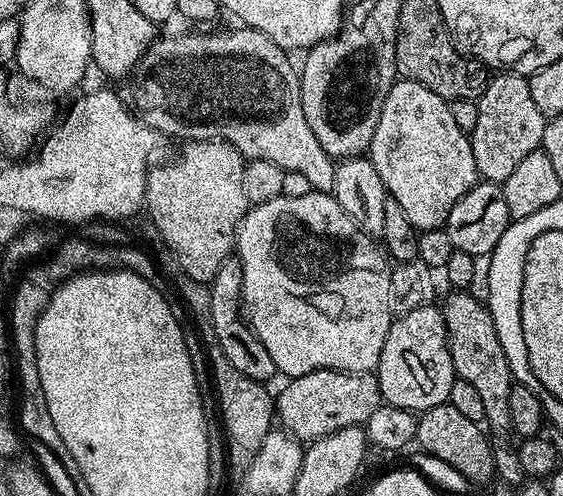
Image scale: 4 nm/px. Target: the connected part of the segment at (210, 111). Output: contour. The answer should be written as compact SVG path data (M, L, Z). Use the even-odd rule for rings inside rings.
M245 25L235 26L235 31L218 31L215 35L166 35L155 38L145 53L142 54L142 60L138 62L137 67L132 72L134 84L130 87L130 99L133 110L139 119L146 123L153 131L158 132L159 136L175 135L181 141L190 141L195 139L217 139L228 145L235 147L242 155L243 160L259 159L260 161L272 161L272 165L280 165L282 171L291 171L300 173L310 182L311 188L316 191L327 193L334 190L334 168L335 160L331 159L330 154L316 141L316 133L312 133L312 125L308 125L308 117L304 117L304 105L302 104L302 84L300 82L299 72L292 64L286 60L287 52L276 45L264 33L253 31Z

